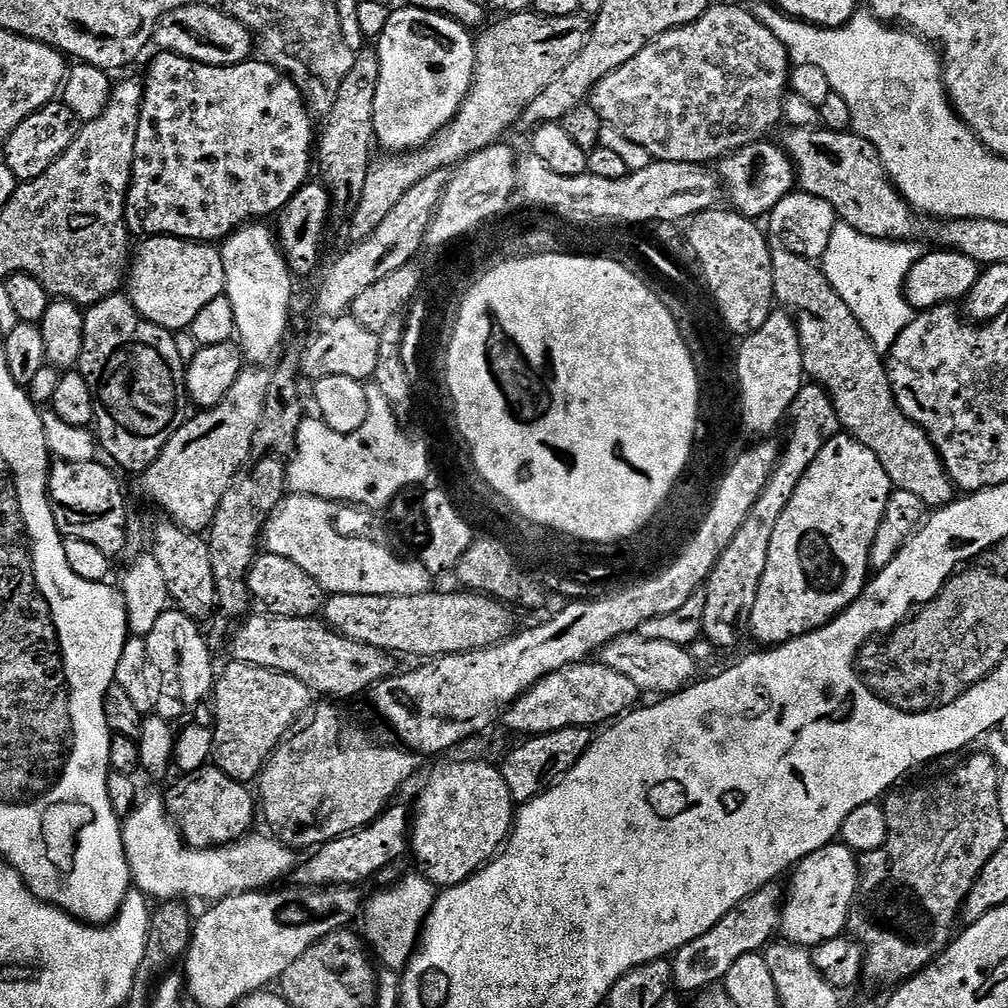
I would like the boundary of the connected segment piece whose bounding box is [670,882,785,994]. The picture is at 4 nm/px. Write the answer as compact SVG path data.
M779 883L767 884L751 892L722 922L718 922L702 938L694 938L686 946L682 946L671 957L672 983L678 989L691 994L699 994L705 989L719 985L726 974L730 974L730 966L738 962L738 958L746 958L746 954L757 954L773 943L780 927L780 910L784 903L785 893Z

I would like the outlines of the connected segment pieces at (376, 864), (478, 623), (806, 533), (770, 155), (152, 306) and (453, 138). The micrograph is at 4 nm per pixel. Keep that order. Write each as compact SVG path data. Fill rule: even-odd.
M396 802L384 811L380 819L367 824L362 830L315 849L314 854L309 855L312 857L295 869L295 883L300 886L360 886L363 880L378 875L387 864L394 863L403 852L407 853L409 848L410 812Z
M431 590L404 597L329 595L324 602L322 619L339 636L381 648L386 653L409 652L412 656L424 656L420 658L453 656L456 652L489 648L513 633L512 618L501 601L471 590L459 591Z
M838 434L822 446L822 454L818 454L810 470L802 474L802 482L798 482L798 490L794 490L794 498L790 498L786 510L782 510L774 538L770 538L770 558L766 558L766 570L750 614L750 636L760 643L757 645L784 644L818 630L861 596L870 579L871 547L893 491L886 470L882 470L882 462L878 462L878 454L862 446L862 442L847 434Z
M757 142L725 156L718 164L718 179L731 207L752 221L767 217L797 187L796 170L788 153L777 143Z
M159 234L141 239L139 244L140 249L135 249L130 260L126 295L144 319L176 334L191 329L202 306L210 306L214 298L225 295L224 260L219 247Z
M531 10L513 12L500 18L497 24L490 24L480 32L485 31L481 36L475 37L476 74L451 122L423 147L407 153L388 152L369 163L362 198L351 213L351 241L365 240L376 232L386 215L402 200L406 190L413 189L422 178L449 169L475 152L497 143L503 137L500 135L515 120L523 117L530 102L542 94L542 90L550 86L566 66L570 66L572 59L584 49L590 31L587 15L546 18Z

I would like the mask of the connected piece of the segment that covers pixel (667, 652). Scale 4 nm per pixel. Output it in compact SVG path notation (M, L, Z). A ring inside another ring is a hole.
M633 634L610 641L602 650L602 663L618 670L618 674L626 674L641 693L657 692L655 695L663 698L681 692L697 679L696 660L690 653L688 648L674 646L674 642L650 642Z

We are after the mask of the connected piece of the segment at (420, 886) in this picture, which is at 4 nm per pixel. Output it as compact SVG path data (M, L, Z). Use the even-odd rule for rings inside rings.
M423 874L415 875L404 876L393 888L384 888L381 892L374 893L369 900L367 897L362 908L363 939L370 945L375 959L379 963L381 960L383 967L388 970L403 970L408 967L413 952L417 951L424 921L428 919L432 907L436 904L436 885L428 881Z

